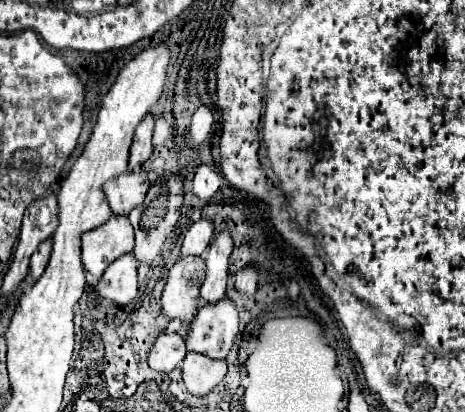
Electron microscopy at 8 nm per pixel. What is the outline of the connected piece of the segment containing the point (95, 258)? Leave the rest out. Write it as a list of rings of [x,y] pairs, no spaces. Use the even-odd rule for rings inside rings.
[[[112,215],[108,223],[82,235],[82,263],[96,279],[118,257],[134,249],[134,231],[128,217]]]

